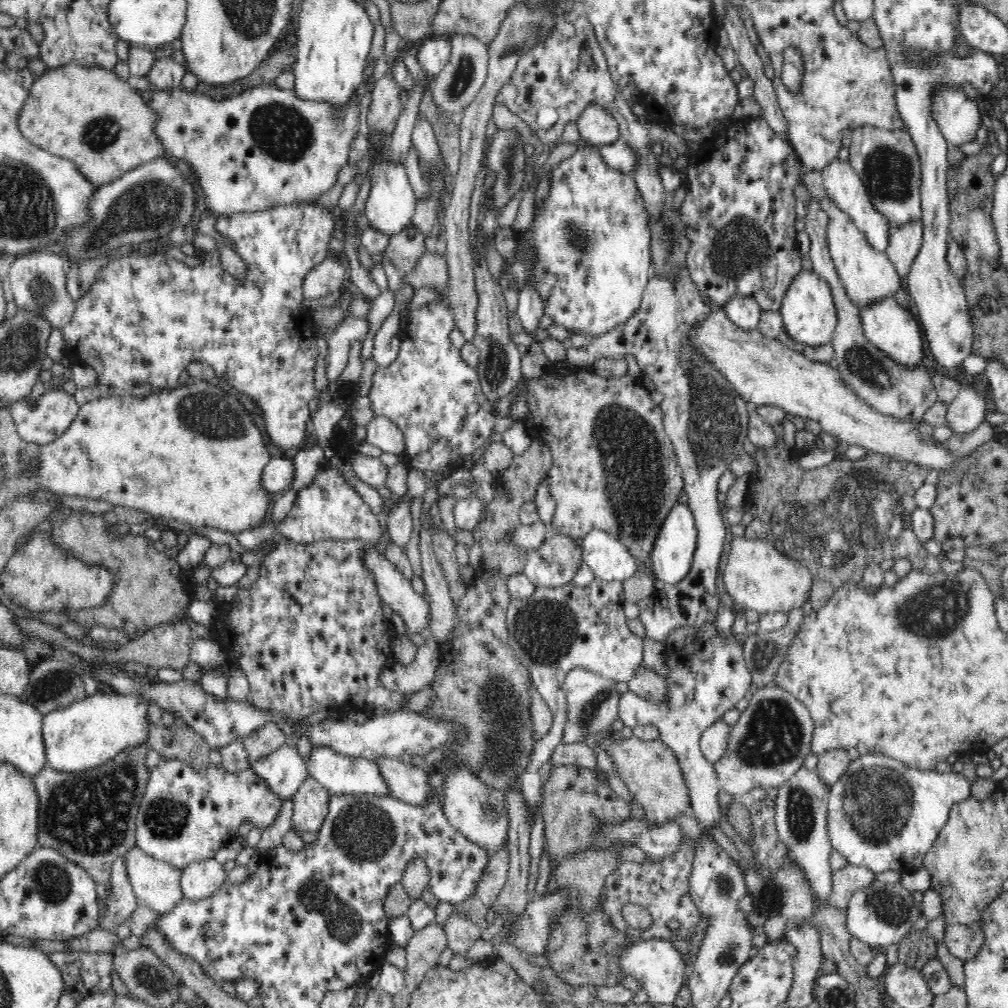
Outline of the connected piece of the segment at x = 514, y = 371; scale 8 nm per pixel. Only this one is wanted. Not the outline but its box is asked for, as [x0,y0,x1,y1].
[473,260,525,403]

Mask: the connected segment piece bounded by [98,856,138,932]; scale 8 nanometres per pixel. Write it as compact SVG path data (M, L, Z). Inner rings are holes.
M120 856L111 868L111 890L105 898L105 911L100 915L98 928L114 932L136 910L136 899L127 877L125 857Z

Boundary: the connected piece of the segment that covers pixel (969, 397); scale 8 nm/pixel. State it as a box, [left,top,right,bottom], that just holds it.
[946,385,986,435]

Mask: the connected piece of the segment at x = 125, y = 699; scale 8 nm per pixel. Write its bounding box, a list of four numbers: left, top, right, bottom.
[41,692,148,773]

